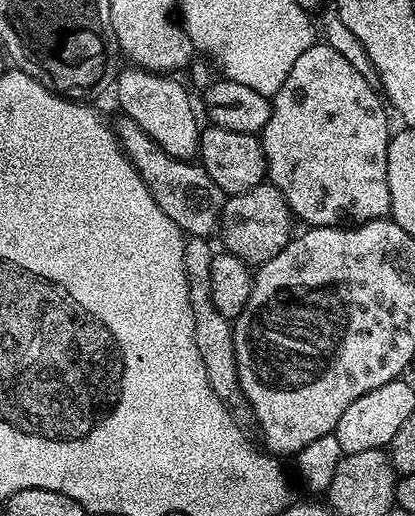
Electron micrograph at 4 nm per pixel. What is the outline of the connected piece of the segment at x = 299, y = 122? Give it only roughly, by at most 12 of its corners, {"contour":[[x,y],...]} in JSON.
{"contour":[[325,41],[259,133],[309,227],[389,215],[390,112]]}

